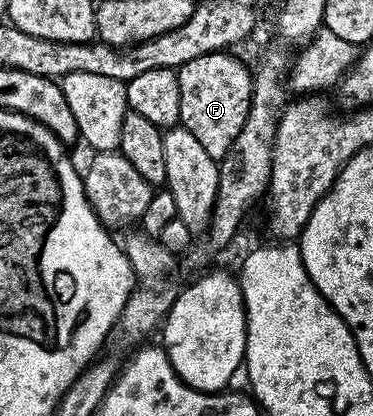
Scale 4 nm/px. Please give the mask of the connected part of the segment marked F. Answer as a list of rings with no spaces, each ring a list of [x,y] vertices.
[[[213,51],[196,61],[188,61],[177,68],[180,81],[180,123],[185,127],[210,157],[221,161],[232,149],[232,141],[248,121],[250,94],[252,93],[251,68],[245,67],[234,53]]]

